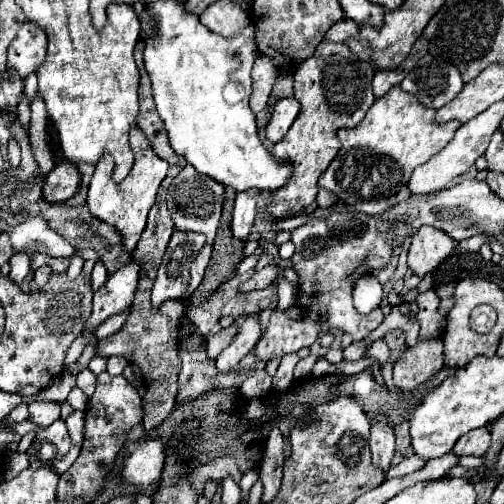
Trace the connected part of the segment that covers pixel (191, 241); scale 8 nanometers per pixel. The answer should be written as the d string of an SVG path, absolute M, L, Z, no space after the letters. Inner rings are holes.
M173 232L165 258L157 270L151 302L161 306L167 300L183 300L189 284L189 266L203 248L205 236L189 232Z

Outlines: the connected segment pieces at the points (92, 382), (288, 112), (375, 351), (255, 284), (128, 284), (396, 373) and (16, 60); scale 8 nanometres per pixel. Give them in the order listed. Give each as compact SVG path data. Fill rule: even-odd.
M85 368L85 370L77 376L77 388L81 388L87 396L93 396L95 386L97 386L97 376L95 376L89 368Z
M281 98L277 104L275 104L275 110L273 110L273 116L267 124L267 138L275 144L279 142L287 130L291 128L293 120L297 118L299 114L299 102L295 98Z
M375 340L373 346L369 348L369 356L371 356L373 360L377 360L381 366L385 366L385 364L391 360L391 350L389 350L389 346L385 344L385 340Z
M265 266L263 270L255 272L245 284L241 284L241 292L251 292L251 290L263 290L267 286L271 286L277 278L281 276L281 270L277 266Z
M131 262L123 268L119 268L115 274L109 276L109 280L105 282L103 288L99 288L95 292L93 298L93 312L85 322L83 332L73 340L67 358L65 358L65 370L81 356L83 348L95 338L95 330L113 314L121 314L125 310L131 308L133 304L133 296L137 290L137 278L139 278L139 270L137 264Z
M435 338L433 340L423 340L423 342L417 342L413 348L407 348L403 352L403 356L395 362L395 366L393 366L393 380L403 392L411 392L419 384L427 382L441 368L443 368L443 342L441 342L441 338L437 338L437 340Z
M27 20L19 26L17 36L9 46L7 68L11 72L17 72L21 78L27 78L29 72L35 72L41 66L41 62L45 60L45 52L47 36L43 28Z

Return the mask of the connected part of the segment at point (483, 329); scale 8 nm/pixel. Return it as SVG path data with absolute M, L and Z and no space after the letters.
M477 306L471 314L471 330L477 334L487 334L495 324L495 310L491 306Z

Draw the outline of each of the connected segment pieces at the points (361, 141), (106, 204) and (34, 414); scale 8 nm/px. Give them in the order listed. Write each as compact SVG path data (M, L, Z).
M393 86L385 96L377 98L373 102L373 106L369 108L369 112L365 114L365 118L361 120L359 126L341 128L337 132L337 138L341 140L341 150L333 158L329 168L319 176L319 188L325 188L325 190L337 194L349 206L353 206L357 202L391 198L407 184L407 180L411 178L411 172L417 166L425 164L431 156L441 152L453 140L459 126L461 126L461 122L457 122L457 120L447 122L447 124L435 124L435 110L433 108L425 108L419 102L417 94L409 94L409 92L403 92L401 86Z
M133 122L131 124L131 130L129 130L129 138L131 138L131 148L135 152L135 164L129 172L129 176L123 180L123 182L113 182L113 168L115 168L115 162L113 158L109 156L109 153L103 154L95 166L95 172L93 172L93 180L89 184L89 194L87 194L87 206L89 206L89 212L97 218L101 218L103 222L115 226L123 240L125 240L125 250L127 252L133 252L143 230L145 230L145 222L147 222L147 214L151 210L151 206L155 204L155 196L157 196L157 190L163 182L163 178L167 176L167 168L169 164L165 160L161 160L155 150L149 146L149 140L145 138L145 134L141 132L141 128Z
M31 402L29 404L29 420L37 426L49 426L59 420L59 404L57 402Z

